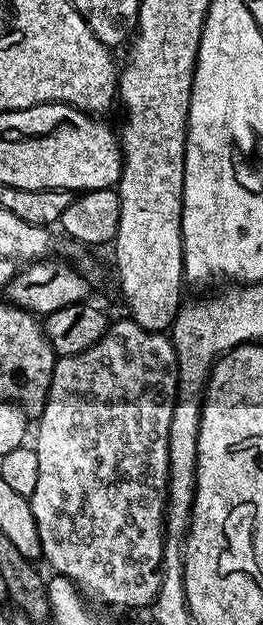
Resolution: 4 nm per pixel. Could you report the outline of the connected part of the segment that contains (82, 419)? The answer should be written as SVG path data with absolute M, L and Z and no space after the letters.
M123 317L119 323L111 322L106 329L106 335L100 341L96 341L96 345L92 345L88 349L84 349L84 353L76 353L75 355L63 355L55 362L54 372L52 373L52 385L48 389L48 397L46 403L42 406L38 419L38 436L32 439L32 448L36 453L39 472L37 474L37 484L35 492L29 497L30 508L32 509L32 517L36 517L36 533L40 533L40 545L42 546L42 559L50 562L50 571L68 577L83 592L91 591L98 599L103 599L106 603L111 603L114 607L146 607L149 608L153 604L154 598L158 595L158 590L162 584L162 558L164 557L164 545L166 544L166 486L168 485L168 433L172 429L172 409L178 400L178 358L176 357L176 349L174 342L170 340L169 334L160 331L145 331L140 329L140 325L136 325L134 320L129 317Z

